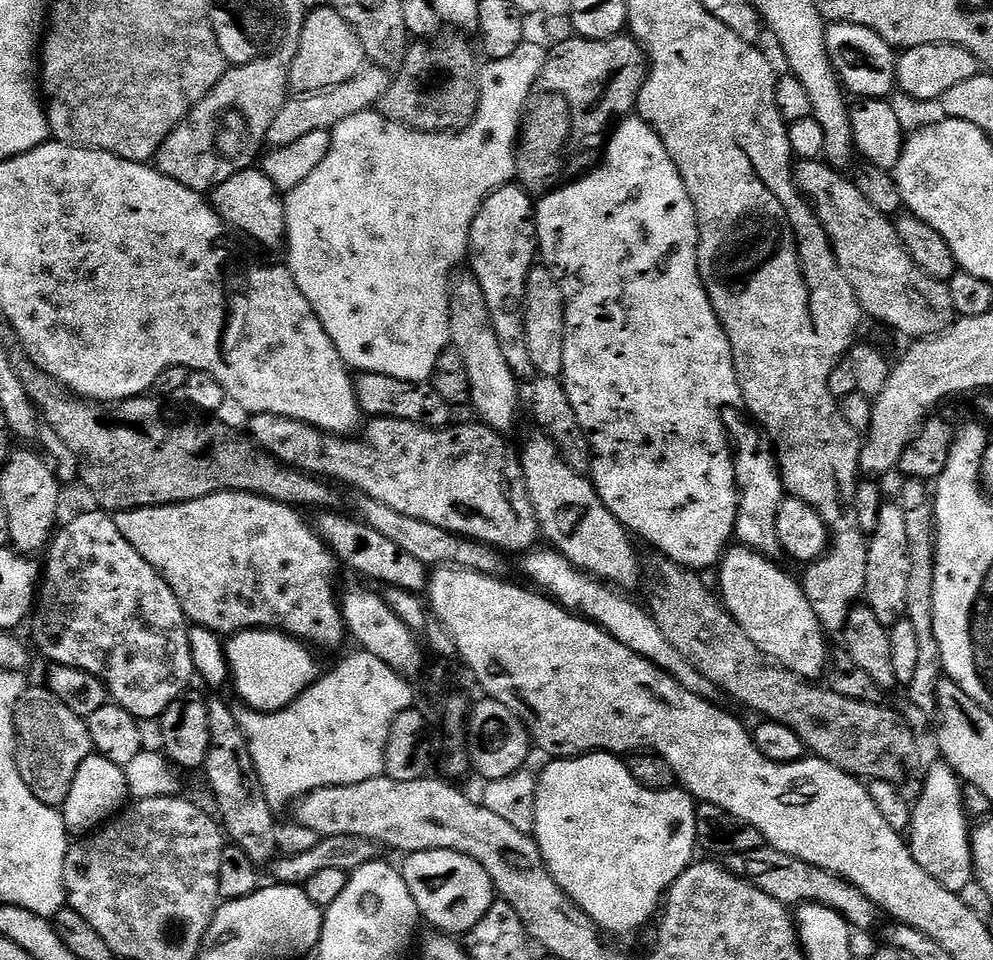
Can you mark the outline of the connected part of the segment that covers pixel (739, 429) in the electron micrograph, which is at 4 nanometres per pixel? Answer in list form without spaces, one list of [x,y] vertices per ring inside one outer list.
[[[736,424],[730,428],[730,440],[734,445],[736,461],[736,486],[740,493],[734,536],[743,547],[752,548],[763,556],[776,558],[782,552],[778,538],[778,510],[780,503],[786,498],[786,493],[771,440],[759,427],[751,427]]]

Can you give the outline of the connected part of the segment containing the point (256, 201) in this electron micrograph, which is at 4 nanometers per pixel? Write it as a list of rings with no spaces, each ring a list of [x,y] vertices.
[[[259,167],[244,168],[234,178],[226,178],[222,186],[212,189],[210,203],[229,229],[237,228],[264,248],[276,248],[285,243],[288,235],[286,226],[285,197],[270,182],[268,175]]]

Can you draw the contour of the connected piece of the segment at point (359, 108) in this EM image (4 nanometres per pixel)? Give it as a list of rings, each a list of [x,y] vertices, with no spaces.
[[[368,66],[363,72],[350,78],[350,82],[342,82],[342,86],[334,86],[321,92],[297,95],[295,98],[289,99],[288,103],[282,106],[282,110],[278,110],[278,118],[274,118],[274,126],[270,126],[267,143],[272,148],[290,146],[290,142],[298,142],[298,138],[306,138],[306,134],[314,134],[314,130],[334,129],[338,126],[338,122],[342,122],[346,118],[354,118],[354,114],[362,114],[375,109],[386,94],[386,90],[392,87],[392,82],[393,77],[390,75],[389,69]]]

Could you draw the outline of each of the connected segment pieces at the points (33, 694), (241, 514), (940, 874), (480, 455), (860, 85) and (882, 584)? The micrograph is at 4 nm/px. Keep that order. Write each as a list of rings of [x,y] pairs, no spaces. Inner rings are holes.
[[[47,686],[29,687],[25,691],[16,707],[16,761],[22,774],[22,782],[30,786],[38,802],[54,809],[63,806],[70,794],[70,786],[74,786],[74,774],[78,774],[78,766],[82,766],[82,762],[86,762],[86,758],[93,755],[93,752],[85,717],[74,714],[74,710],[70,710],[70,706],[66,706],[66,702],[62,702],[62,698],[54,695]]]
[[[219,492],[210,494],[206,498],[198,498],[194,502],[182,502],[170,506],[154,506],[153,508],[139,508],[138,510],[126,510],[115,513],[114,519],[118,530],[122,530],[122,538],[158,570],[158,574],[174,590],[178,602],[182,606],[184,615],[197,628],[209,628],[211,632],[228,638],[238,632],[249,630],[271,630],[282,632],[286,636],[292,636],[295,640],[307,642],[309,645],[321,644],[324,648],[336,648],[343,640],[346,640],[344,616],[340,613],[338,603],[338,591],[332,583],[336,580],[336,568],[338,561],[336,555],[328,548],[327,544],[320,539],[320,535],[314,531],[313,525],[303,520],[301,513],[290,507],[289,504],[274,502],[265,496],[255,496],[249,492]]]
[[[937,762],[928,773],[923,773],[920,799],[912,804],[912,826],[910,835],[907,837],[909,848],[914,854],[914,862],[930,874],[946,890],[963,893],[964,887],[974,880],[974,869],[972,867],[972,837],[970,835],[970,817],[964,810],[964,799],[962,798],[962,781],[956,772],[946,763]]]
[[[252,414],[247,419],[247,435],[252,437],[263,452],[270,453],[300,472],[307,472],[317,478],[327,478],[332,482],[341,480],[342,483],[357,488],[355,491],[359,495],[383,502],[384,505],[398,510],[398,514],[407,514],[409,518],[430,522],[448,532],[467,536],[469,540],[480,540],[483,544],[491,544],[493,548],[499,548],[508,554],[531,552],[534,546],[541,543],[540,523],[526,490],[520,453],[504,441],[507,439],[501,433],[483,422],[456,422],[446,428],[426,428],[423,424],[391,420],[389,416],[382,416],[369,419],[359,435],[349,438],[333,436],[331,432],[323,432],[320,428],[301,423],[300,420],[287,420],[274,414]]]
[[[829,23],[826,28],[828,52],[843,87],[859,98],[888,98],[897,91],[897,53],[874,30],[866,26]],[[852,91],[852,92],[851,92]]]
[[[885,502],[878,514],[878,526],[870,534],[868,542],[868,561],[866,562],[866,586],[863,599],[874,614],[878,614],[878,622],[893,625],[905,619],[906,589],[910,579],[910,554],[908,553],[908,539],[906,538],[906,514],[900,509],[899,503]]]

